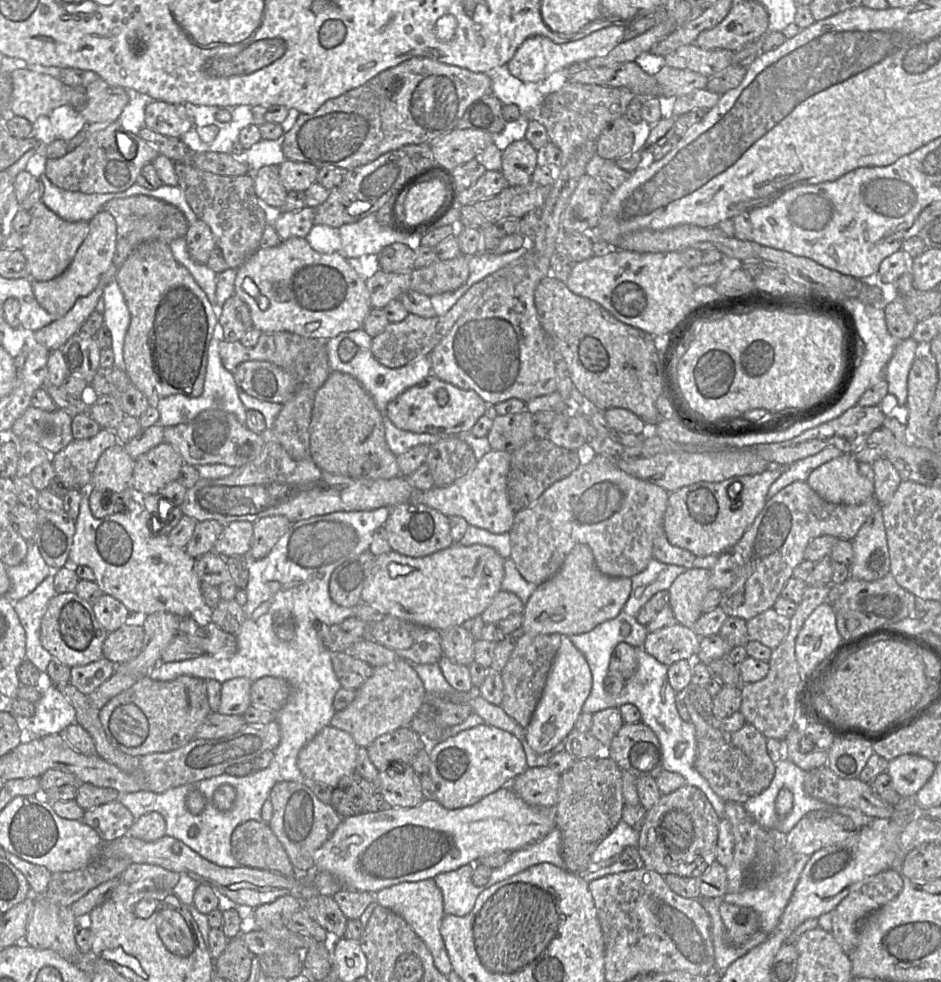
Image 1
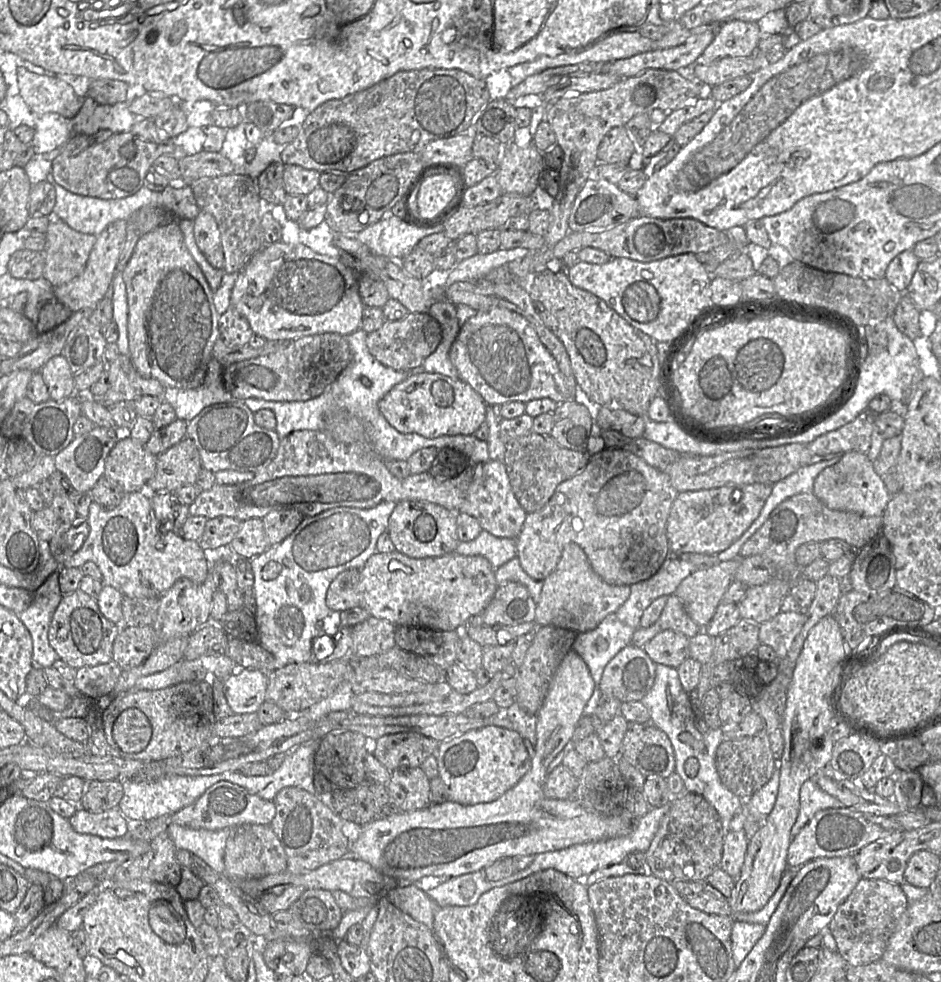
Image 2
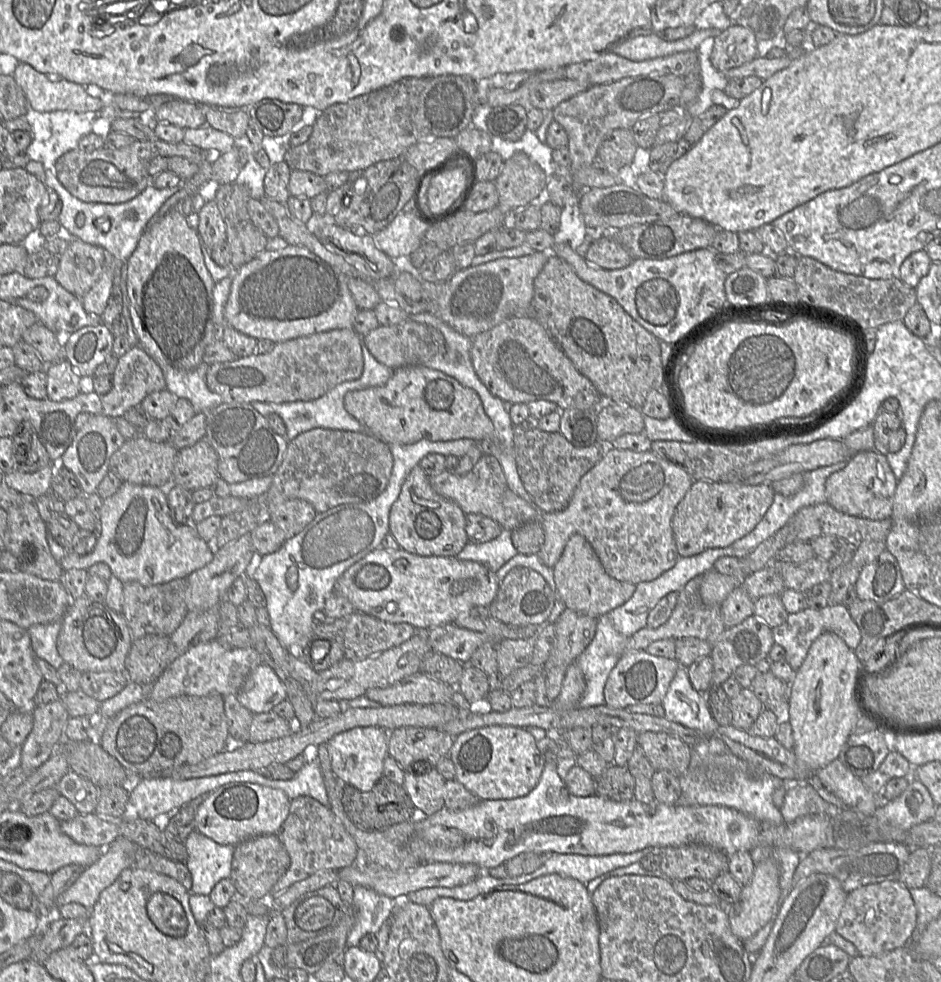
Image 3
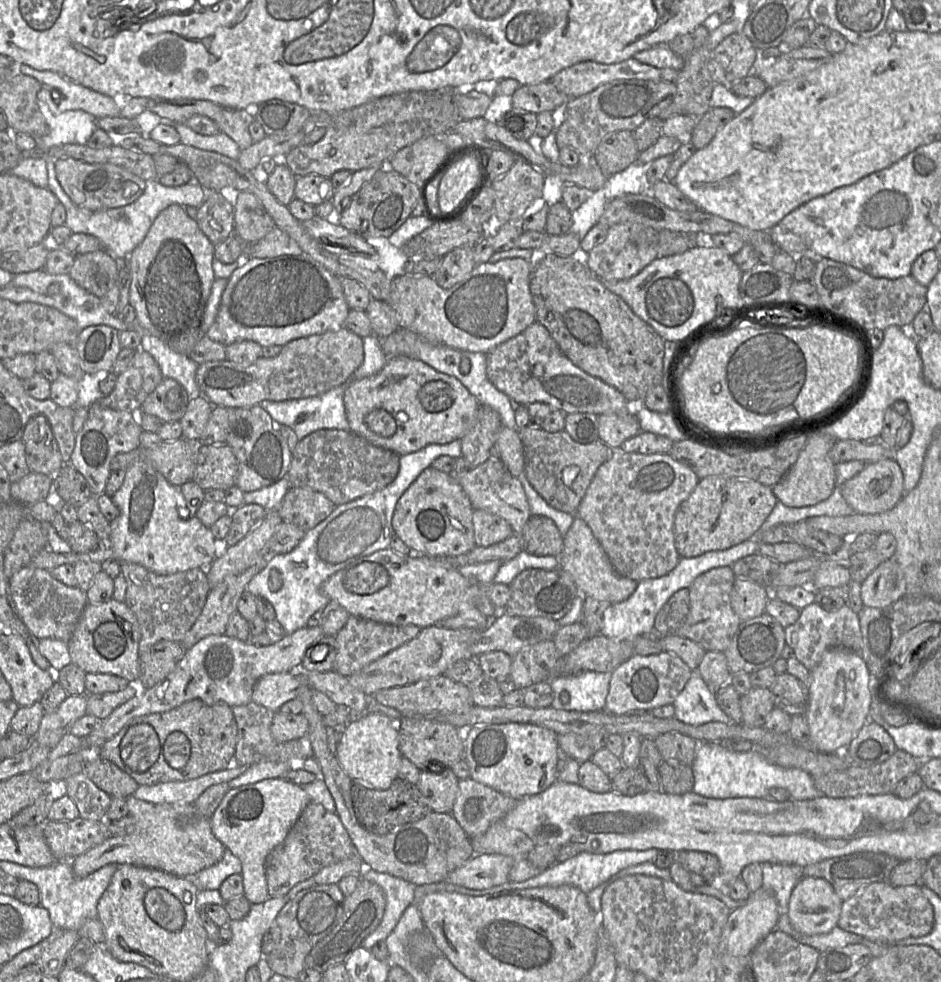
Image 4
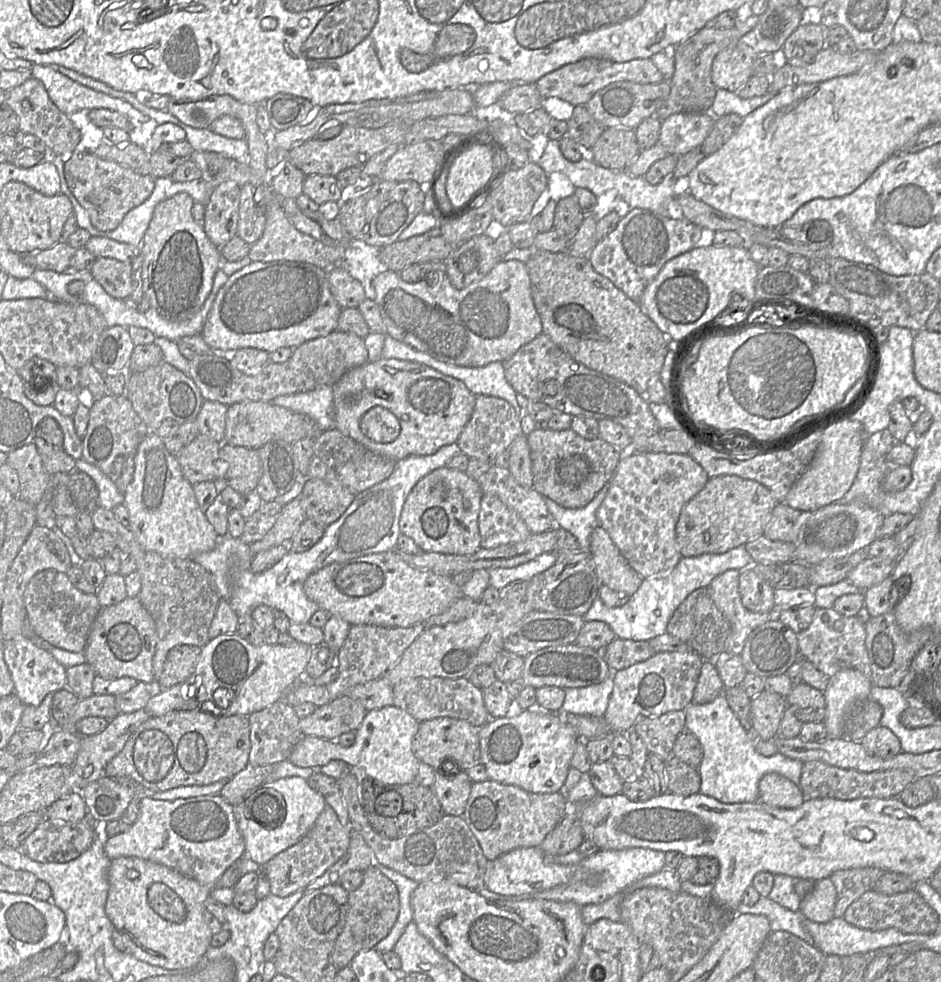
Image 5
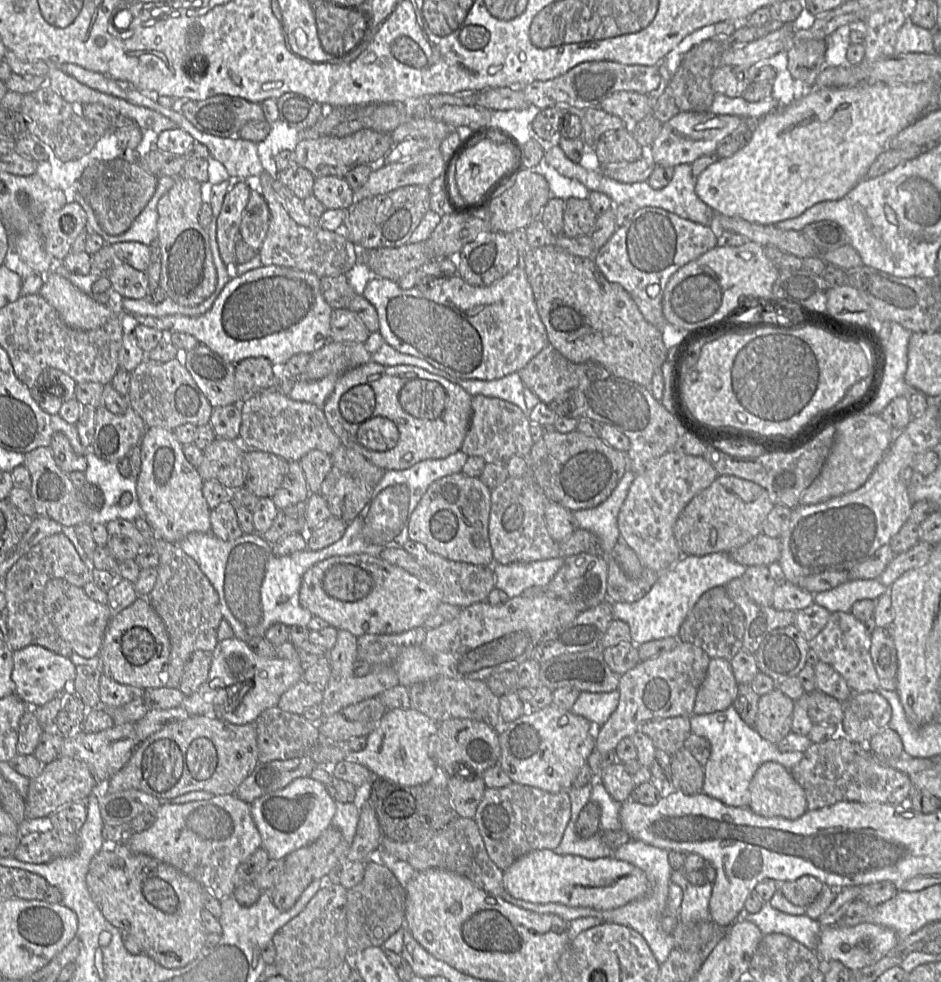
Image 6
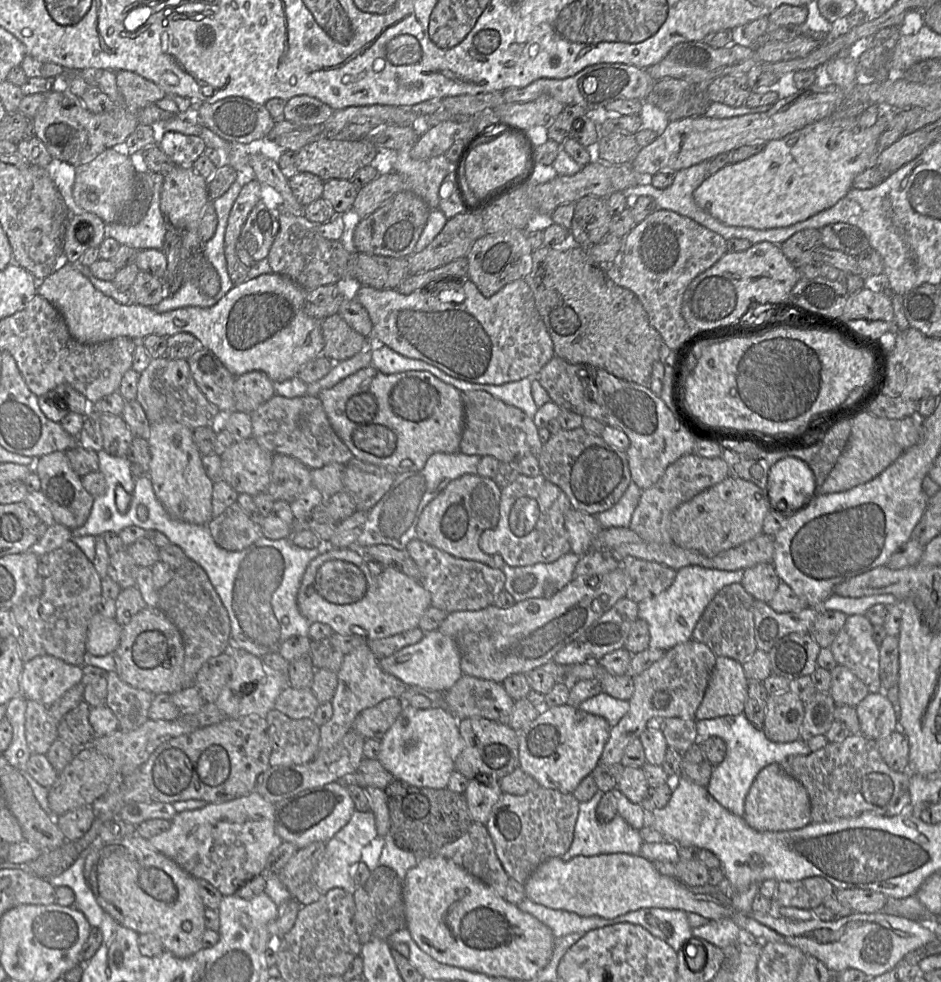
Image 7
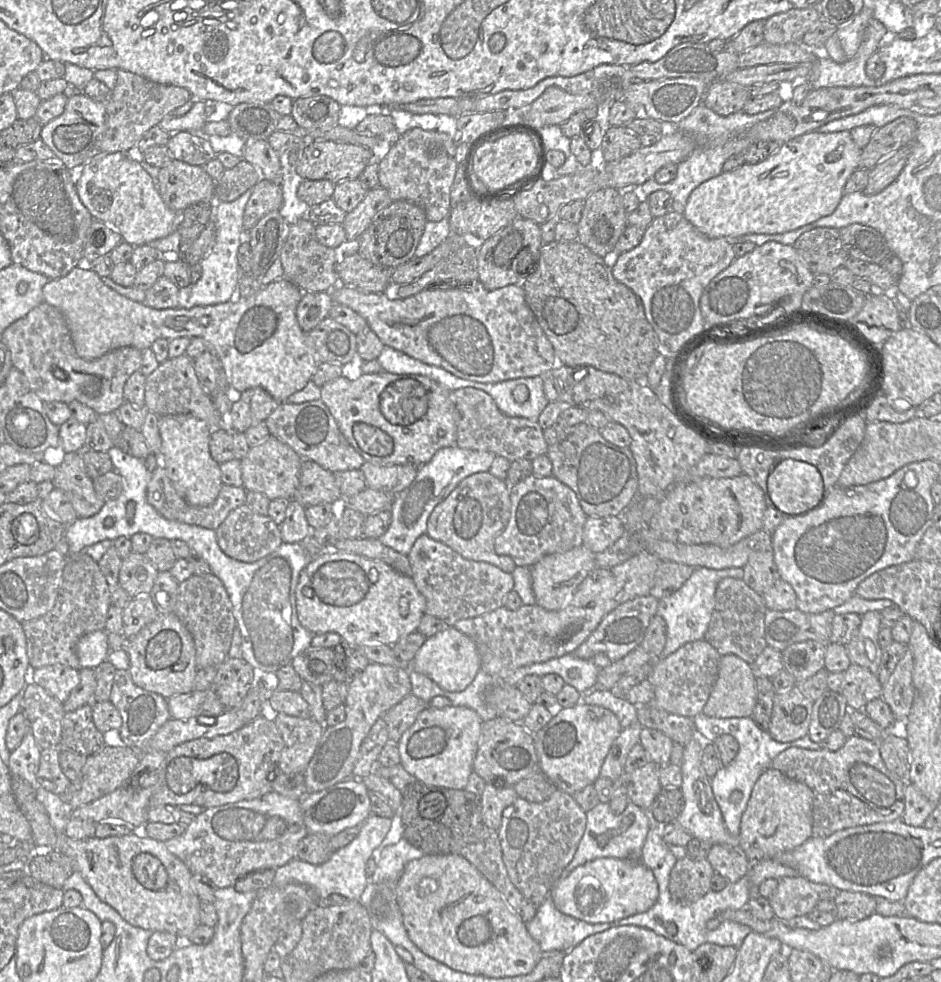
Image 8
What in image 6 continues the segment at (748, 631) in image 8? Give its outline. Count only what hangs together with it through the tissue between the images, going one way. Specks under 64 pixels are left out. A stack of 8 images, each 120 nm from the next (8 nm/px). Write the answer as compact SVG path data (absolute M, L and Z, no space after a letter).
M725 586L709 589L701 595L681 624L679 642L688 642L700 647L712 659L732 658L743 648L745 616L740 607L727 594Z

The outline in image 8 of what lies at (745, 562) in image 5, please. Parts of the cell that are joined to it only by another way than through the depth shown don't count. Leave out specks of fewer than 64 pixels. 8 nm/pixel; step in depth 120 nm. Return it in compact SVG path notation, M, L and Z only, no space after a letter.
M696 567L679 590L666 598L659 599L657 615L665 620L667 626L666 644L661 657L671 655L688 642L704 639L714 610L718 583L724 578L743 579L743 576L744 570L741 567L725 569Z

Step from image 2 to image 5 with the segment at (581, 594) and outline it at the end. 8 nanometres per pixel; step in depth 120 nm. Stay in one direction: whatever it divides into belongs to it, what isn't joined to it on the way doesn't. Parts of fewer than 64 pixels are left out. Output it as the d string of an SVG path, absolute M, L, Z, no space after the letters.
M600 525L591 534L589 552L601 585L628 595L633 595L640 588L644 579L629 565Z

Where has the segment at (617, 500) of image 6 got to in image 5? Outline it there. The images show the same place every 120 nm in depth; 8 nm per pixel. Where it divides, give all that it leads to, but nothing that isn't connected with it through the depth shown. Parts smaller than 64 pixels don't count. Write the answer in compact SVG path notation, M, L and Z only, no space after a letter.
M606 484L596 496L583 508L566 508L544 497L547 508L555 519L555 525L572 533L580 544L581 552L590 551L590 537L599 525L596 511L609 489Z

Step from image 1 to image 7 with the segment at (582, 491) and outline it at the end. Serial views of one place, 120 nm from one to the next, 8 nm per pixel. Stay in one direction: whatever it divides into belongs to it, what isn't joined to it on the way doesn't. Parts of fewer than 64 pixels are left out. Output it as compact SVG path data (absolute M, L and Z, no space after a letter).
M689 453L670 464L662 477L648 489L642 490L629 528L643 540L654 543L671 543L670 521L672 512L703 490L723 481L730 475L728 464L722 457L706 458Z

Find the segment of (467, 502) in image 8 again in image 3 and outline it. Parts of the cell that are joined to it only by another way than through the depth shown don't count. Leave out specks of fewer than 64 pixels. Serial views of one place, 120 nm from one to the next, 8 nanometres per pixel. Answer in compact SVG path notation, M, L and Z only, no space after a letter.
M419 465L413 467L389 513L389 532L400 548L418 556L455 557L468 543L465 527L466 514L459 505L439 495Z

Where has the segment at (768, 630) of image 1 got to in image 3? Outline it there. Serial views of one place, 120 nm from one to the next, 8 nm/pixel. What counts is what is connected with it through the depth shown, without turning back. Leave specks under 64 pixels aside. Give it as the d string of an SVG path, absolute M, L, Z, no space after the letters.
M844 604L829 605L823 609L805 608L789 614L780 626L772 628L774 642L785 650L785 660L796 671L803 664L810 646L824 632L838 635L849 648L855 650L861 641L861 633Z

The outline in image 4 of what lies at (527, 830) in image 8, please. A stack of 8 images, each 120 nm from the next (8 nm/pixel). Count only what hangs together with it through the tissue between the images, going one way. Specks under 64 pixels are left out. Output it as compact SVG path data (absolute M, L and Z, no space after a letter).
M471 778L459 780L459 794L451 814L468 834L477 837L511 811L518 799Z

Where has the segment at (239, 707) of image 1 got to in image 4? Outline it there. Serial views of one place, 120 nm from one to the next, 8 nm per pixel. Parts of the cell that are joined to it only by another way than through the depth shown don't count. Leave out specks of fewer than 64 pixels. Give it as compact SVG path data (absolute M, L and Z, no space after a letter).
M302 667L289 673L266 674L255 684L252 702L278 712L283 704L298 697L304 677L305 670Z

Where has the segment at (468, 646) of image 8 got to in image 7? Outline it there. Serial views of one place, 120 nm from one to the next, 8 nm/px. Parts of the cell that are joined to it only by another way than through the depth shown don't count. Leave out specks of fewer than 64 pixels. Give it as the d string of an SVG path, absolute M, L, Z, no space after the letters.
M439 630L425 633L417 643L406 646L393 655L379 659L383 671L399 678L408 686L445 692L463 675L461 656L455 641Z

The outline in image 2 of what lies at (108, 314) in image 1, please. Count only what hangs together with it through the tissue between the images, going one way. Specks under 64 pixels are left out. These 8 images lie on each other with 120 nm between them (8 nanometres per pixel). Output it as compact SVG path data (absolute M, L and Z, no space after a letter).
M122 272L115 274L112 280L113 294L113 320L118 326L119 336L116 341L119 352L122 355L129 355L128 345L128 303L126 285Z

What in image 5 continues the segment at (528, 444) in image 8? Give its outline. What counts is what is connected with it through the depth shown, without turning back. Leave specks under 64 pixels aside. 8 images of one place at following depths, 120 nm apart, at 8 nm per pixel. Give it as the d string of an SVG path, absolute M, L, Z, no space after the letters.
M475 395L476 402L472 416L457 440L461 452L471 459L494 463L513 441L522 435L521 415L506 400L485 395Z

